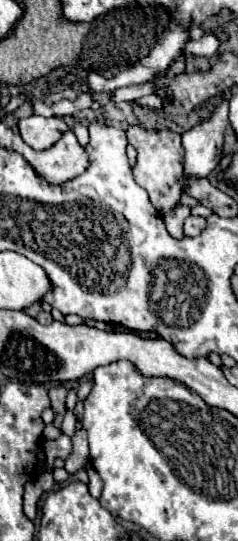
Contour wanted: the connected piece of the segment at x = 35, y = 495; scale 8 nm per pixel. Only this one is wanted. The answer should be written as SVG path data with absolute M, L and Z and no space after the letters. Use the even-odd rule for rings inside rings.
M28 482L24 486L24 514L34 520L36 518L36 510L38 510L38 500L42 496L42 488L36 482Z

